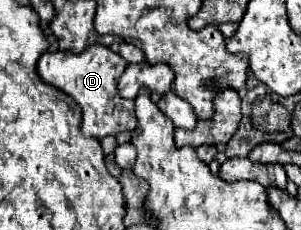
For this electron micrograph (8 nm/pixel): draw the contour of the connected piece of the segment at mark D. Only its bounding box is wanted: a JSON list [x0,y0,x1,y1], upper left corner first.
[38,45,136,139]

